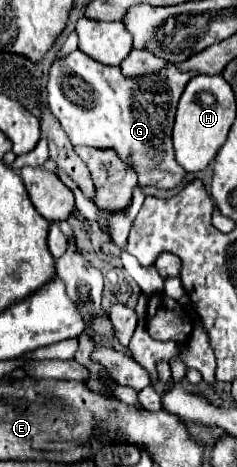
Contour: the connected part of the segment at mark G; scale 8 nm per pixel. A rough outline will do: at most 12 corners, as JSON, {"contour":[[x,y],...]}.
{"contour":[[54,57],[48,105],[72,145],[116,149],[170,189],[172,123],[194,73],[128,79]]}

